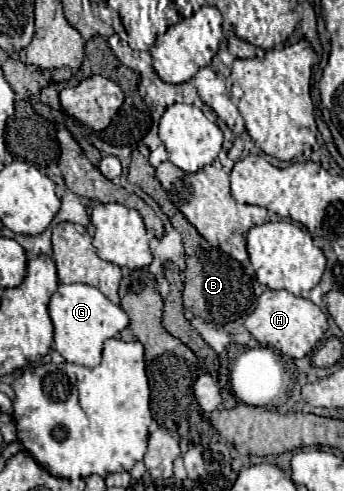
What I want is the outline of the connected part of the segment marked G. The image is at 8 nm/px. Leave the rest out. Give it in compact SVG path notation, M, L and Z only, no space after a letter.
M61 283L49 301L49 315L55 325L55 349L67 363L83 367L97 367L101 363L103 343L109 337L117 337L129 325L129 317L119 305L113 305L97 287L83 283Z

